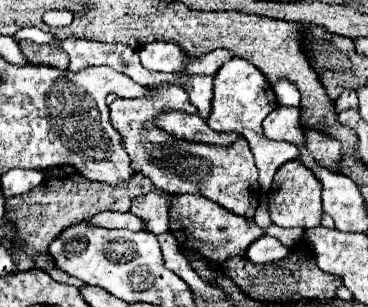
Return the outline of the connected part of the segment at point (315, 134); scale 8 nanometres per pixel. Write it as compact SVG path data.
M307 130L305 142L307 142L307 150L315 156L317 164L321 164L323 168L327 166L331 172L337 172L339 156L341 156L339 140L335 142L333 138L329 138L327 134L323 134L319 130Z

